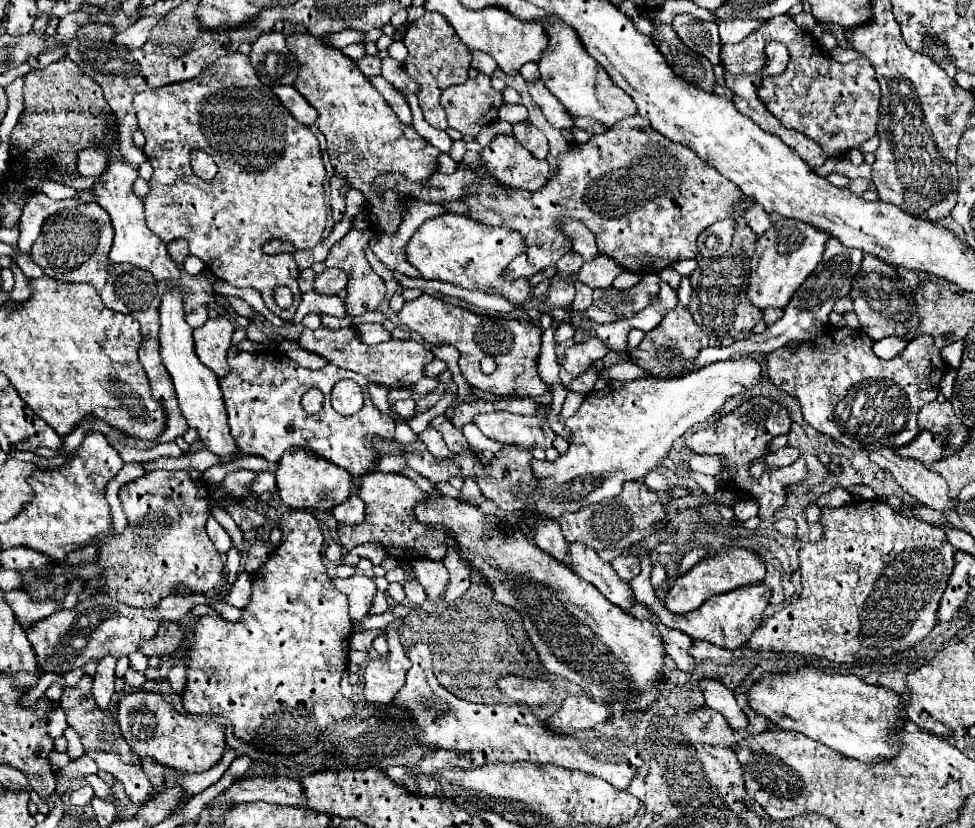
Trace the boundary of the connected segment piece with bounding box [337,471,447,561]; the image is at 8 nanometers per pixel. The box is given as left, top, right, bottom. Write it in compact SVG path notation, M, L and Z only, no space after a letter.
M369 471L361 477L359 497L365 503L365 521L361 525L337 525L339 543L351 551L353 547L361 543L381 543L389 555L401 557L401 561L409 559L443 559L447 549L447 533L445 531L427 531L415 515L413 507L419 503L419 499L425 497L425 493L419 489L419 485L399 473L381 473L381 471Z

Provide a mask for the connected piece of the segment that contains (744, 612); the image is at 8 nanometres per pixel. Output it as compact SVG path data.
M645 541L641 543L635 543L627 549L602 549L597 551L597 555L607 562L612 561L621 555L635 555L639 557L639 563L641 563L641 573L633 579L631 587L633 587L633 593L635 593L635 599L639 603L645 603L657 617L663 625L671 627L671 629L679 629L683 633L687 633L689 637L693 639L705 639L717 647L723 647L723 649L739 649L743 643L747 643L747 639L751 637L751 633L755 631L755 627L761 625L761 619L763 619L763 611L765 607L769 605L769 599L771 599L771 589L759 581L759 583L751 583L747 587L739 587L727 595L719 595L715 599L709 599L707 603L703 603L703 607L699 607L699 611L691 611L687 615L675 615L671 611L667 611L667 607L663 605L663 601L657 599L657 595L651 591L651 583L649 583L649 577L651 577L651 557L649 557L651 549L645 545Z

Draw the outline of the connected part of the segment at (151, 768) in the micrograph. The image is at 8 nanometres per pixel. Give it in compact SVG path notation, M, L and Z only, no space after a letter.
M143 759L141 767L143 767L143 773L147 775L151 787L155 791L161 791L165 787L165 767L159 765L159 763L155 763L153 759Z

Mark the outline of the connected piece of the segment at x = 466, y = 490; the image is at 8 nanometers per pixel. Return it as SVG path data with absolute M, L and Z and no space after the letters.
M468 477L464 480L463 489L461 490L463 499L473 502L475 505L484 503L487 499L480 493L479 488L473 478Z

